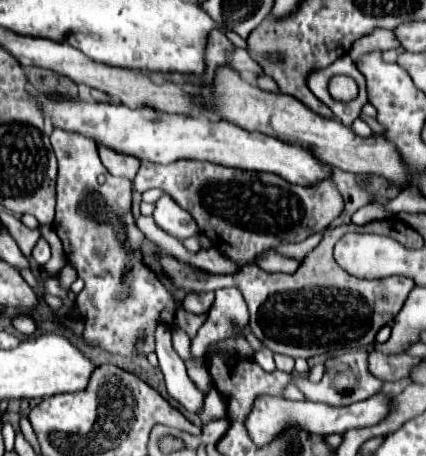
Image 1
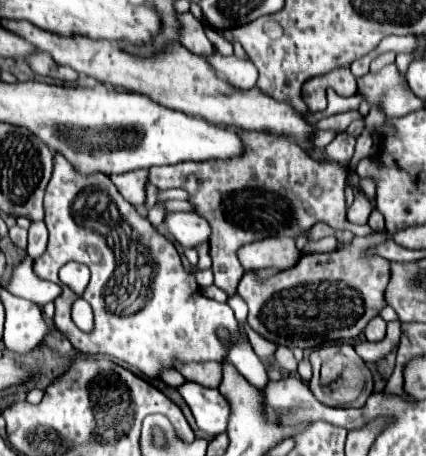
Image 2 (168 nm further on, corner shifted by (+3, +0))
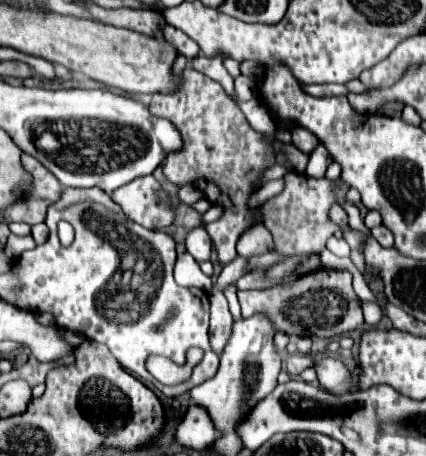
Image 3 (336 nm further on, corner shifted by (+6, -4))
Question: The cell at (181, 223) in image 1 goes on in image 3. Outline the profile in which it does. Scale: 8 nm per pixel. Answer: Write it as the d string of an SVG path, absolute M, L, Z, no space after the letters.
M202 225L194 227L192 231L186 233L186 239L184 239L184 245L186 245L186 251L200 263L200 261L210 261L212 257L212 239L208 237L206 229Z

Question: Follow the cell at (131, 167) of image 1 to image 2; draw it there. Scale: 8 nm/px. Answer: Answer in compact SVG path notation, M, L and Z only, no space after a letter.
M137 169L123 175L111 175L109 179L117 187L117 191L139 211L145 207L145 185L147 185L147 173L145 169Z

